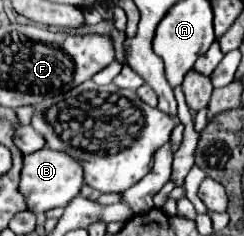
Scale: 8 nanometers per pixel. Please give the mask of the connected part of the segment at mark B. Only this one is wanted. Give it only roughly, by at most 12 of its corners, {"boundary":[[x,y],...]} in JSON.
{"boundary":[[63,151],[23,155],[19,191],[31,213],[67,207],[83,169]]}

